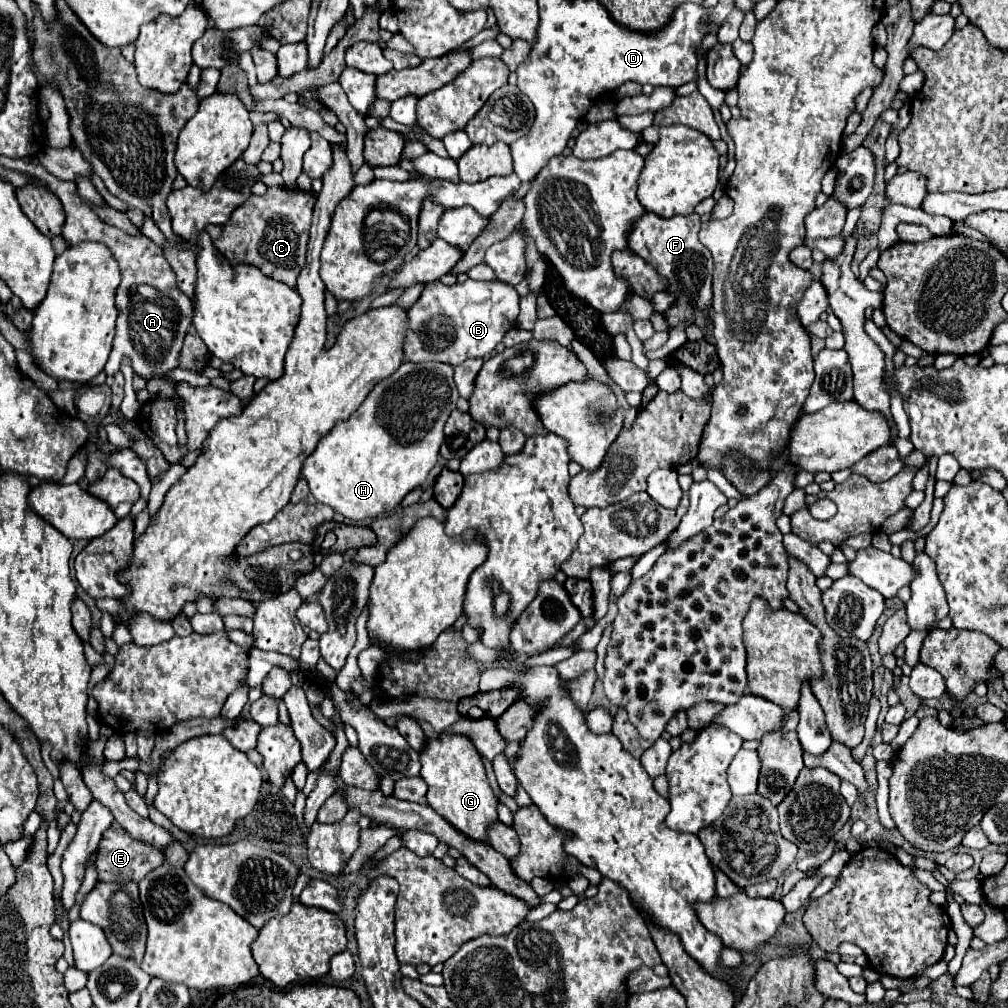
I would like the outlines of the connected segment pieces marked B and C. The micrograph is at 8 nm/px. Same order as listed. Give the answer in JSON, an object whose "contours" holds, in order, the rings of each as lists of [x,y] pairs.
{"contours":[[[[467,279],[465,283],[443,285],[441,281],[429,283],[419,301],[409,311],[409,331],[405,337],[405,359],[419,363],[419,361],[443,361],[451,365],[459,365],[471,357],[485,357],[489,355],[503,339],[503,335],[515,327],[519,315],[519,293],[513,285],[503,281],[475,281]]],[[[269,187],[261,197],[249,197],[239,205],[231,219],[223,225],[205,227],[213,239],[213,245],[229,259],[231,265],[249,263],[259,267],[265,275],[295,287],[299,271],[305,267],[305,251],[309,241],[309,227],[313,205],[317,201],[315,193],[287,191],[285,187]]]]}

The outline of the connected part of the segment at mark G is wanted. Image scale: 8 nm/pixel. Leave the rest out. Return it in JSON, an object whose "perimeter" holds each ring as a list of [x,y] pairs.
{"perimeter":[[[439,733],[439,737],[425,739],[419,759],[421,777],[429,785],[427,803],[467,837],[485,841],[487,825],[497,821],[497,797],[489,787],[485,767],[481,763],[479,751],[475,751],[475,745],[465,735]]]}

